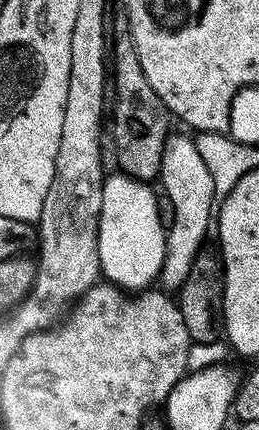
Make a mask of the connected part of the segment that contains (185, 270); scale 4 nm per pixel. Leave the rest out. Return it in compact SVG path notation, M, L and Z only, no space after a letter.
M169 135L162 154L158 184L164 187L164 192L172 203L172 224L170 220L170 227L166 232L170 254L162 262L158 280L165 284L161 284L165 289L179 290L192 273L192 260L205 243L208 223L211 220L213 223L214 220L214 181L210 178L210 170L206 170L206 162L202 162L202 154L198 154L198 146L191 135Z

